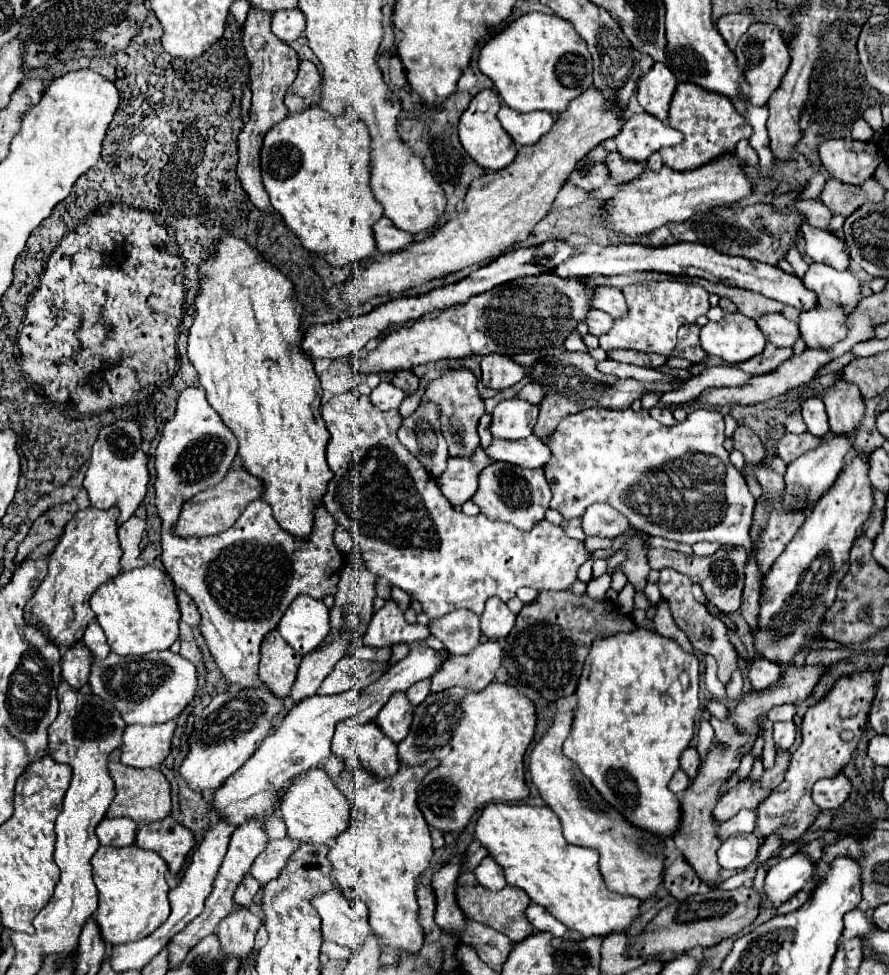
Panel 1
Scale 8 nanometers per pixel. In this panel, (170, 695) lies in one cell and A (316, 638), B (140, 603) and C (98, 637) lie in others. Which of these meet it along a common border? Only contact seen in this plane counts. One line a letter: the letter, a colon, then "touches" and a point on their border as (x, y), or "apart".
A: apart
B: touches (138, 655)
C: touches (104, 657)

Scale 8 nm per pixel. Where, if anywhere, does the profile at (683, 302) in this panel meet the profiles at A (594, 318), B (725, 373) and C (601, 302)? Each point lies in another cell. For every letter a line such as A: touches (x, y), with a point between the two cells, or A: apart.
A: touches (608, 329)
B: apart
C: touches (626, 305)

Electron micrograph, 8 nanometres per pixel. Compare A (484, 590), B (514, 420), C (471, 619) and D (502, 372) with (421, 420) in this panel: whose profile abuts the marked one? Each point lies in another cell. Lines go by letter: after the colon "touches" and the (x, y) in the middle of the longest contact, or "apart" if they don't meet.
A: touches (412, 453)
B: apart
C: apart
D: apart

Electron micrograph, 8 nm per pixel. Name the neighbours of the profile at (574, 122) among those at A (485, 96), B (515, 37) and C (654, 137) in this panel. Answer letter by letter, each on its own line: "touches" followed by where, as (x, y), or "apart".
A: touches (506, 165)
B: touches (573, 99)
C: touches (620, 128)

